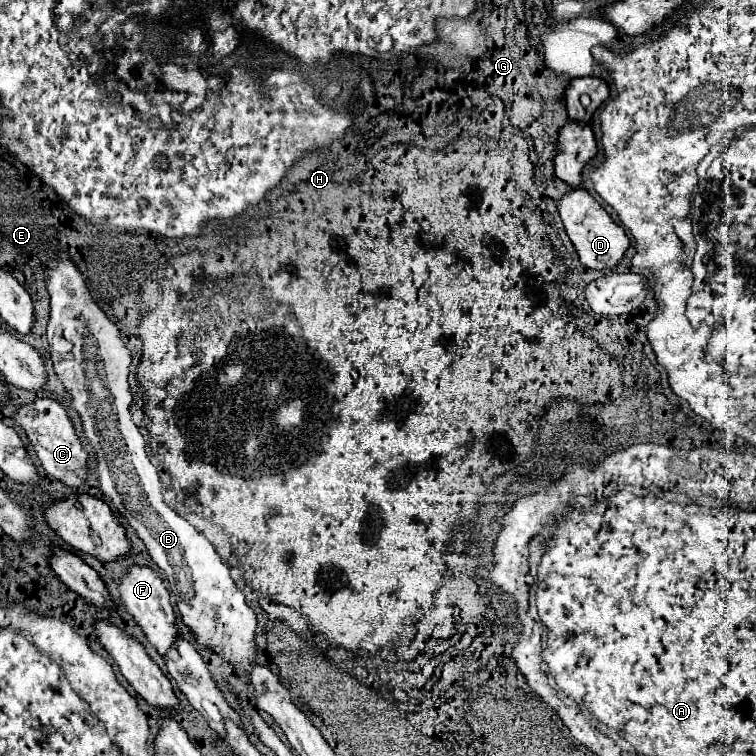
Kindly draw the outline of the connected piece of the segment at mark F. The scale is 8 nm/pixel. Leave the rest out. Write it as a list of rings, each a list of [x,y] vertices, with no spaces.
[[[131,565],[125,573],[125,577],[119,583],[119,591],[121,591],[121,601],[127,607],[127,611],[135,617],[135,621],[139,623],[139,627],[145,631],[149,643],[157,649],[157,653],[163,659],[179,659],[177,649],[173,647],[173,639],[177,637],[179,629],[175,625],[175,613],[173,607],[169,603],[169,591],[163,585],[163,579],[157,571],[149,569],[149,567],[139,567],[139,565]]]

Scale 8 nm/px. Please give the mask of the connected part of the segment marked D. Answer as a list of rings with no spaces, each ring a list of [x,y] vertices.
[[[571,189],[557,205],[559,215],[563,219],[563,225],[567,229],[567,235],[571,243],[575,245],[579,259],[585,267],[597,269],[597,271],[613,271],[621,259],[625,257],[625,251],[629,249],[629,239],[619,227],[611,215],[585,191],[585,189]]]

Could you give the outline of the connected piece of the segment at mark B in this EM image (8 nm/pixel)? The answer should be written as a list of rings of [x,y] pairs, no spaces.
[[[65,253],[43,263],[43,269],[51,297],[51,319],[47,327],[49,353],[59,381],[65,389],[69,387],[73,407],[83,421],[85,439],[97,453],[101,493],[111,499],[147,545],[151,559],[169,581],[171,599],[177,605],[183,623],[191,629],[197,643],[221,655],[237,677],[251,683],[257,655],[255,613],[245,603],[241,589],[229,575],[229,567],[215,553],[213,545],[163,503],[163,485],[157,467],[149,461],[143,435],[129,413],[133,401],[128,382],[131,353],[125,347],[117,325],[93,301],[81,271]]]

